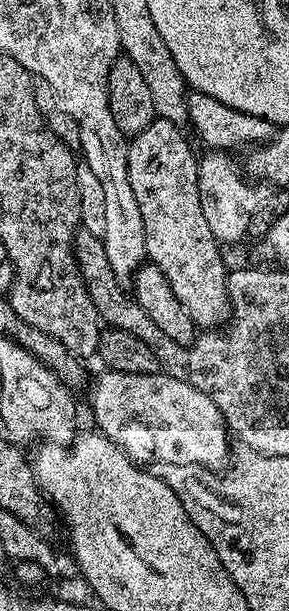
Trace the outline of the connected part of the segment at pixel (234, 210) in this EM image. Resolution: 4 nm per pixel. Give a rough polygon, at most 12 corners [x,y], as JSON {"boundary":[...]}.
{"boundary":[[229,154],[198,161],[200,209],[219,244],[246,239],[258,191]]}

